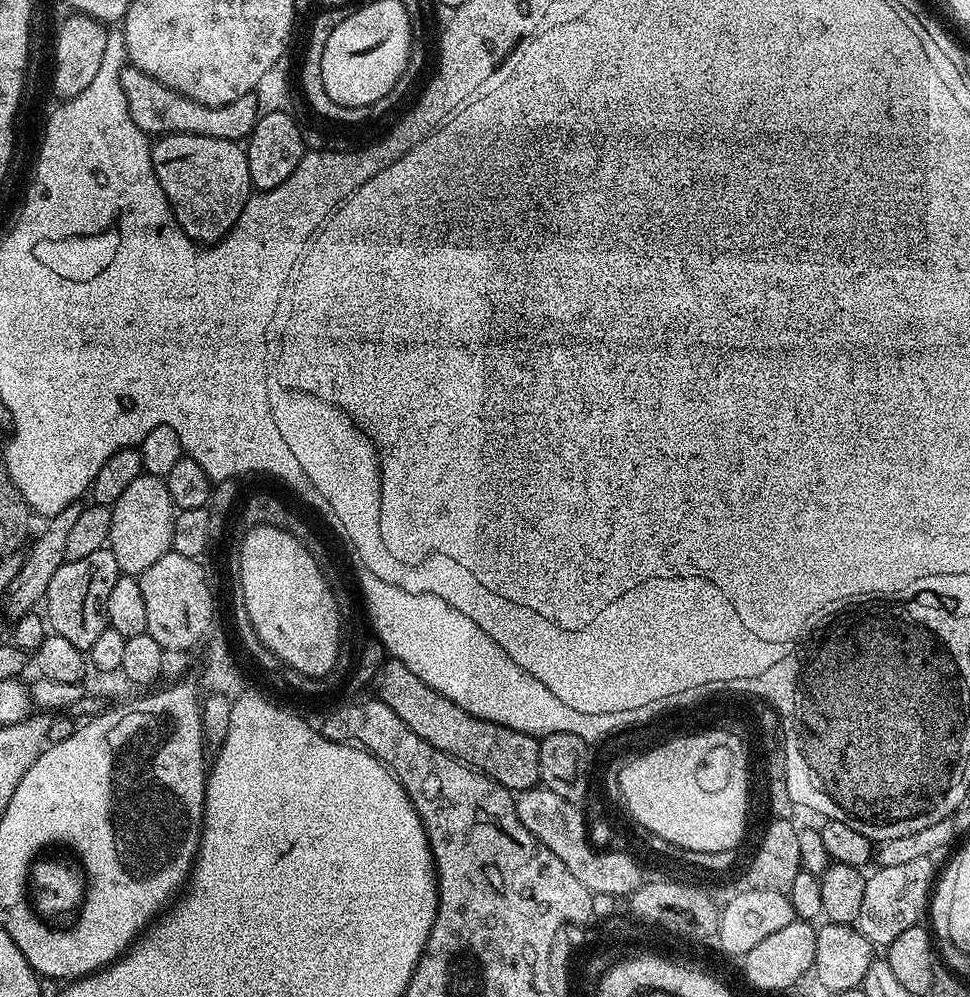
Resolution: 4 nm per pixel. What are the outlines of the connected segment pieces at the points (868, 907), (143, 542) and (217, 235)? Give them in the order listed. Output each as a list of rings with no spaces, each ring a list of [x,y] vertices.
[[[933,857],[914,858],[914,862],[905,862],[899,866],[877,867],[873,876],[866,879],[866,894],[862,897],[862,910],[858,914],[855,927],[863,934],[877,949],[887,949],[889,944],[898,938],[898,934],[910,930],[925,919],[930,908],[930,897],[934,891],[934,872],[932,876]]]
[[[142,474],[126,486],[122,498],[110,505],[110,538],[107,547],[111,548],[121,573],[139,578],[162,554],[172,551],[174,518],[177,507],[170,498],[167,483],[159,476]]]
[[[170,132],[152,144],[154,174],[176,215],[177,229],[193,242],[216,244],[238,222],[254,189],[247,151],[237,141]]]

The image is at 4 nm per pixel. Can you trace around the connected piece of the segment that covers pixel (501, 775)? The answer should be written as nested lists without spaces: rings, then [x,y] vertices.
[[[391,658],[385,659],[380,671],[376,673],[375,688],[378,699],[386,702],[386,706],[390,706],[390,710],[394,710],[394,714],[398,714],[398,718],[402,718],[402,722],[406,722],[406,726],[418,734],[418,738],[430,742],[430,746],[453,756],[469,768],[484,773],[491,780],[498,781],[509,792],[519,794],[540,784],[540,741],[537,737],[498,726],[494,722],[486,722],[462,710],[462,706],[438,694],[438,690],[426,686],[426,682],[416,677],[407,666],[402,666],[402,662]]]

